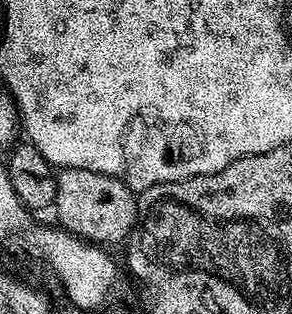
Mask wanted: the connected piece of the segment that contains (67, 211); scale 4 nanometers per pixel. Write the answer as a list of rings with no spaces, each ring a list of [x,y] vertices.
[[[58,169],[52,212],[58,216],[57,224],[74,237],[91,243],[106,241],[125,242],[130,236],[134,220],[138,217],[138,198],[120,179],[100,175],[83,169]]]

